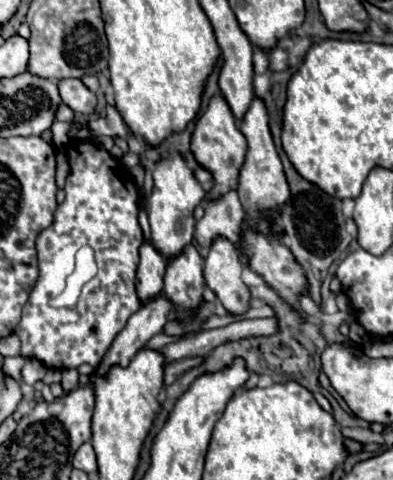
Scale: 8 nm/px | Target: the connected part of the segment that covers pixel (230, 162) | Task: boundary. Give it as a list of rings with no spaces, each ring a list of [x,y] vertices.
[[[218,93],[208,101],[208,107],[202,111],[202,115],[196,119],[194,131],[192,131],[192,139],[190,139],[190,151],[194,153],[194,159],[208,169],[214,175],[216,185],[206,193],[206,199],[214,199],[230,189],[236,189],[238,185],[238,171],[244,163],[244,155],[246,155],[246,141],[244,135],[240,133],[236,119],[232,115],[232,109],[228,107],[226,99]]]

